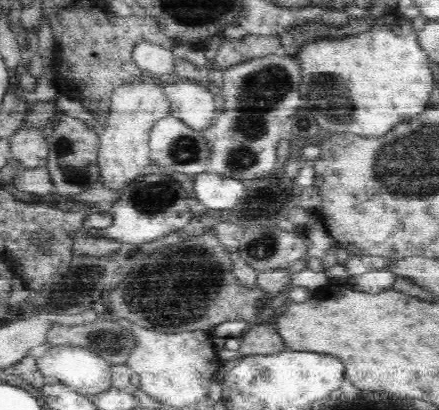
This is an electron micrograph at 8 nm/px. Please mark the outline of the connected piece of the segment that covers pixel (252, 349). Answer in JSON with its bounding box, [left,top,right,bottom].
[239,322,286,356]

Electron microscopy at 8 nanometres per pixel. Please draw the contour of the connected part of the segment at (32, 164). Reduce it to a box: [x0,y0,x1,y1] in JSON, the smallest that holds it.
[8,124,49,168]

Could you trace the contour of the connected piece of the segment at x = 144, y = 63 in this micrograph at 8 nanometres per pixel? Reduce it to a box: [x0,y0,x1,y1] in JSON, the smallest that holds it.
[131,42,177,77]

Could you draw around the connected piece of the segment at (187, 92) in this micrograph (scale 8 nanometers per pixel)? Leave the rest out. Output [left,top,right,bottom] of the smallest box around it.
[162,80,218,131]

